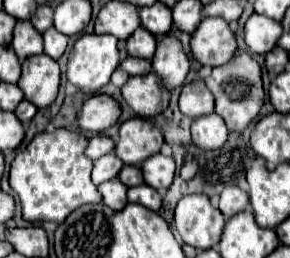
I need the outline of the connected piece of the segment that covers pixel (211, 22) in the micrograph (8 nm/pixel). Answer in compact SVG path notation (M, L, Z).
M206 17L192 33L192 55L210 67L224 65L236 51L236 37L220 17Z

